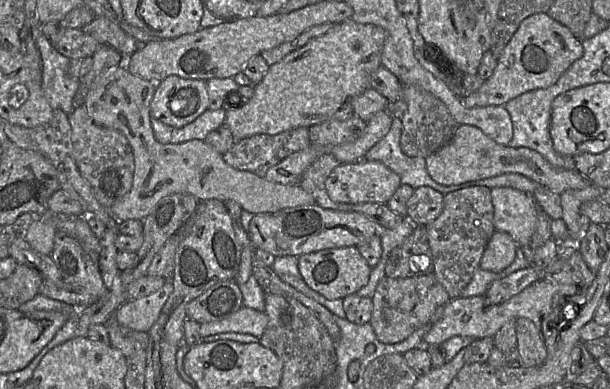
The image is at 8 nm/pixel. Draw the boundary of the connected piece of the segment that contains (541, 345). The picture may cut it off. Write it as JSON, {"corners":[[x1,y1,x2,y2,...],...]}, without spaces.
{"corners":[[528,318,516,319,516,334,520,365,535,367,542,364,547,357,545,337,540,327]]}

